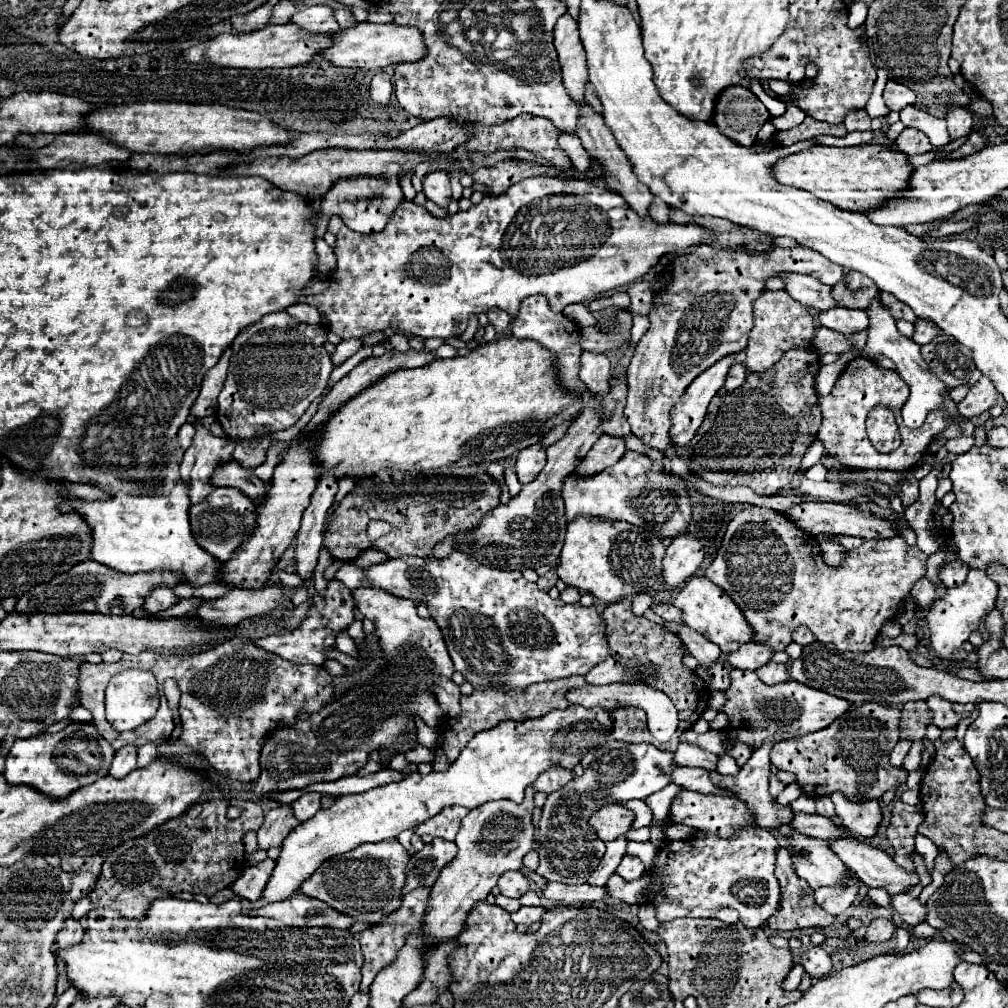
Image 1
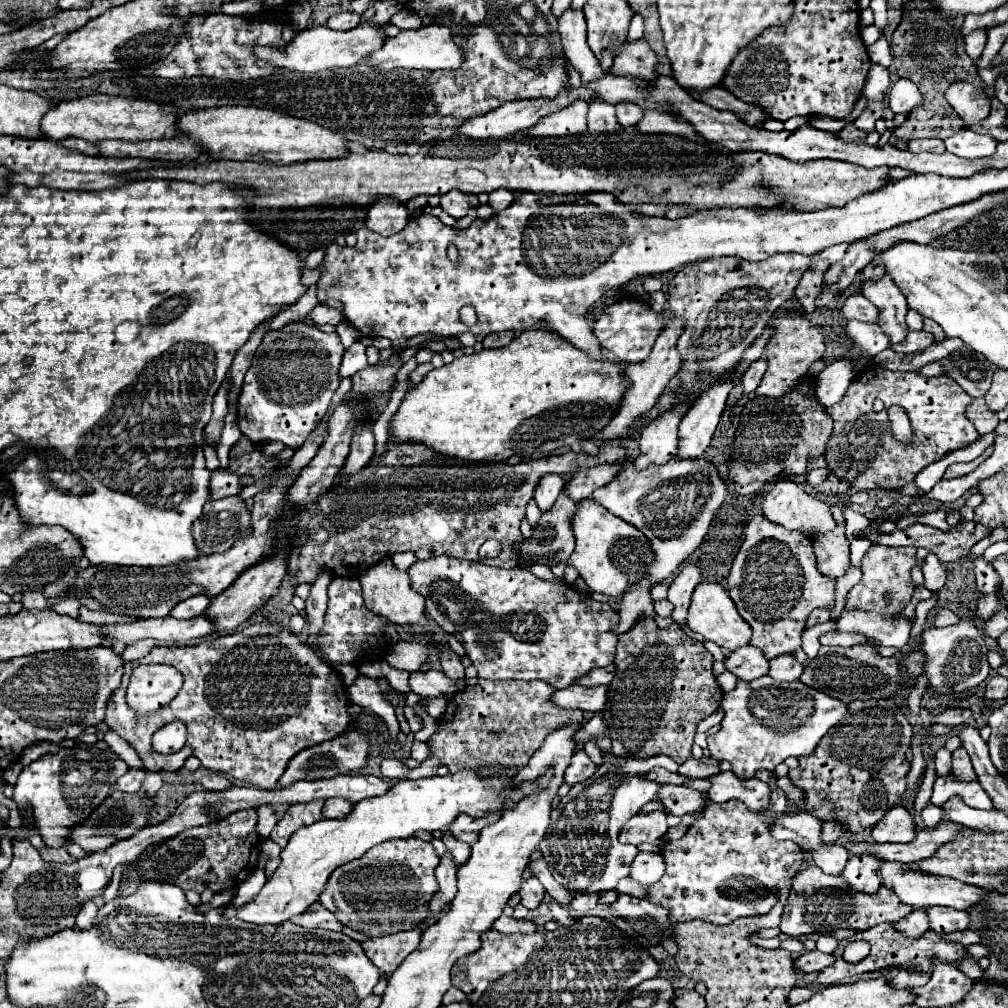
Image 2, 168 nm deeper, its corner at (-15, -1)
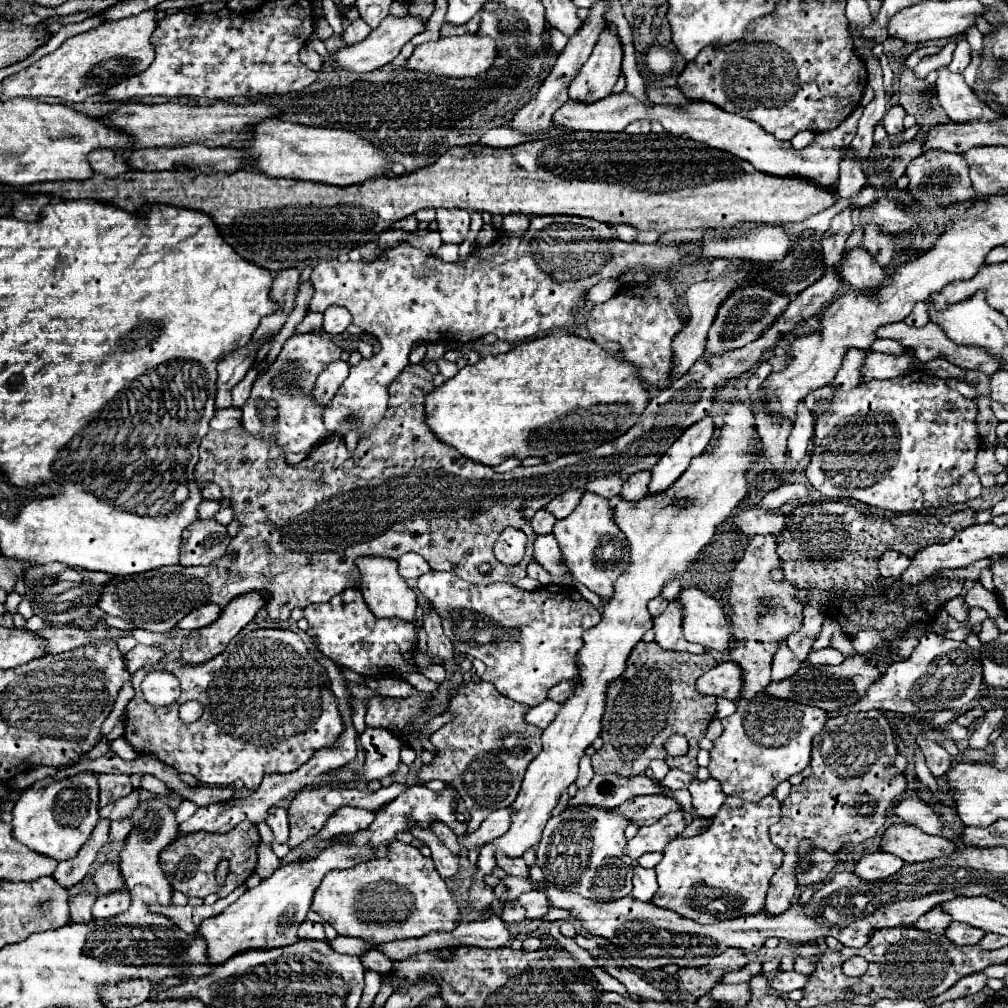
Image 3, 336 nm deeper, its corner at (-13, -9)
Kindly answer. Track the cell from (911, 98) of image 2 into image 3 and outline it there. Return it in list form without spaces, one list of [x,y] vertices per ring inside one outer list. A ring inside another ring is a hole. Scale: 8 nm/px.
[[[895,105],[885,113],[881,123],[883,123],[883,127],[889,135],[895,135],[895,133],[901,133],[905,129],[903,127],[903,117],[905,117],[905,109],[901,105]]]

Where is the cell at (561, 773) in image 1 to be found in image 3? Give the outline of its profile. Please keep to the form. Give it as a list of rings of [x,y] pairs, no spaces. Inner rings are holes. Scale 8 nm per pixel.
[[[585,755],[585,757],[581,757],[581,763],[579,763],[579,777],[577,777],[577,781],[575,781],[575,785],[581,789],[581,787],[585,787],[585,785],[589,785],[589,781],[593,779],[593,767],[591,767],[591,759]]]

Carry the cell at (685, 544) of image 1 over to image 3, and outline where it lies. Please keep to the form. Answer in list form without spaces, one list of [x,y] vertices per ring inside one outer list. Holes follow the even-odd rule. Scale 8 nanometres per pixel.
[[[671,601],[667,611],[657,615],[653,621],[655,621],[655,627],[653,627],[655,641],[659,643],[661,649],[667,649],[667,651],[687,651],[687,653],[705,653],[707,651],[705,647],[687,643],[683,639],[681,607],[679,607],[677,601]]]

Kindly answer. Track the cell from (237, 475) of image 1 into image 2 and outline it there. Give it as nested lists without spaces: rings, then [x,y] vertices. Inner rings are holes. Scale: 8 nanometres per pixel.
[[[213,471],[213,475],[211,475],[211,499],[223,499],[223,497],[241,493],[243,485],[239,481],[241,481],[241,477],[237,477],[233,471]]]

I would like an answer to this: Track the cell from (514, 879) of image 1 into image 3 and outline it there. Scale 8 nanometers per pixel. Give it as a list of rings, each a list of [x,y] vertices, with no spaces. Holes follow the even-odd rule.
[[[529,891],[529,893],[521,895],[519,901],[527,911],[527,919],[539,919],[541,915],[545,915],[549,911],[547,897],[543,893],[539,893],[539,891]]]

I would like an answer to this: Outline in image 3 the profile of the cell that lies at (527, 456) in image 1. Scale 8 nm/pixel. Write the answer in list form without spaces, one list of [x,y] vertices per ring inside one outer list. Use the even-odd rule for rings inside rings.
[[[539,509],[531,521],[531,527],[537,535],[549,535],[553,531],[553,525],[555,525],[555,517],[545,509]]]

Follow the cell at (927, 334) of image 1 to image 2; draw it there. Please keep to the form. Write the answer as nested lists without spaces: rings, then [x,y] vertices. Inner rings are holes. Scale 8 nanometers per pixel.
[[[909,331],[907,339],[899,345],[893,347],[893,351],[899,353],[917,353],[917,351],[925,351],[927,347],[931,347],[935,343],[935,337],[927,331]]]

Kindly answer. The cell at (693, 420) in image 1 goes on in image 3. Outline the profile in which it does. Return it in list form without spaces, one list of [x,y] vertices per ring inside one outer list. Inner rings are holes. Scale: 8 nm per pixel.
[[[705,417],[683,431],[683,435],[669,447],[669,451],[651,469],[651,483],[647,495],[657,495],[671,487],[689,467],[691,459],[701,455],[713,437],[713,419]]]

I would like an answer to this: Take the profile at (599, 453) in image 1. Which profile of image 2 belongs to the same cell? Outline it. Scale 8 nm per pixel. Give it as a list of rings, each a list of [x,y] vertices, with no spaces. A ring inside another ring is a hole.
[[[601,463],[599,467],[585,467],[583,471],[577,471],[569,481],[567,495],[573,501],[587,499],[595,489],[611,483],[611,479],[619,475],[621,469],[621,463]]]

